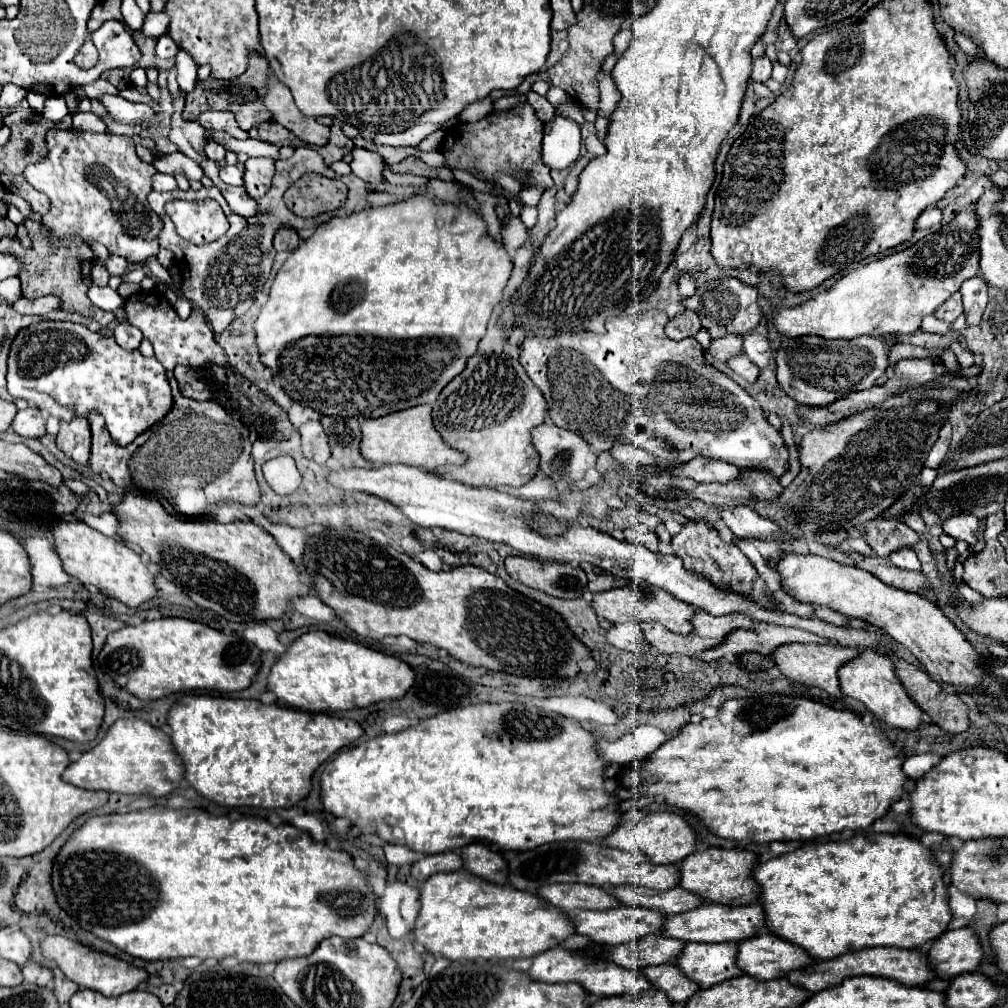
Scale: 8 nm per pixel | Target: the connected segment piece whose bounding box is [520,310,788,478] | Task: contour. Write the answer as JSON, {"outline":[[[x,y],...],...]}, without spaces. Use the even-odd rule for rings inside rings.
{"outline":[[[648,310],[636,316],[614,316],[606,322],[606,334],[572,332],[554,338],[526,338],[520,364],[530,380],[542,390],[554,424],[582,436],[592,452],[610,452],[614,444],[634,444],[664,462],[688,462],[696,454],[720,458],[738,468],[766,468],[778,478],[788,468],[788,450],[782,434],[766,422],[760,404],[748,396],[732,378],[704,360],[694,338],[680,342],[666,336],[666,312]],[[664,442],[676,446],[676,454],[664,450]]]}

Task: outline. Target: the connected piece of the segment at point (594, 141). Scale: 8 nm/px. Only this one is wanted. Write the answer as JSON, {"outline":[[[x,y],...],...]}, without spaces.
{"outline":[[[590,134],[590,136],[584,140],[584,144],[586,144],[588,152],[592,152],[594,156],[600,156],[600,154],[604,154],[604,152],[606,152],[604,144],[602,144],[602,142],[596,138],[596,134]]]}

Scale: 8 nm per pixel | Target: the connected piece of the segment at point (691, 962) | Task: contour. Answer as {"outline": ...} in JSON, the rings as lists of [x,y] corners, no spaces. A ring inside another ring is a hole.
{"outline":[[[718,942],[718,944],[686,944],[684,952],[676,958],[676,966],[694,982],[698,982],[702,988],[710,988],[718,982],[736,978],[742,974],[742,970],[736,966],[736,954],[738,954],[738,942]]]}

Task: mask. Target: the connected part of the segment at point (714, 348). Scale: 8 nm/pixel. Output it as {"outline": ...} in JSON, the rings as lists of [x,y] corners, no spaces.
{"outline":[[[726,336],[726,338],[718,338],[712,342],[712,346],[708,348],[710,354],[714,354],[718,360],[728,362],[728,358],[734,358],[738,354],[744,354],[742,348],[742,336]]]}

